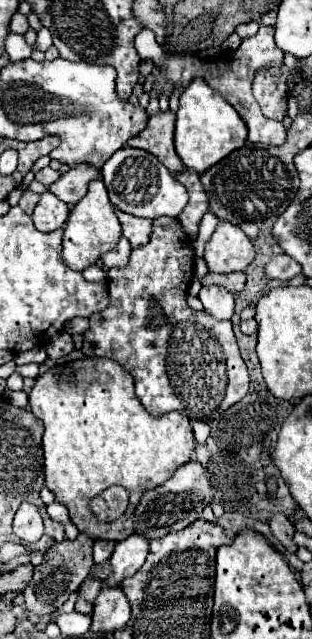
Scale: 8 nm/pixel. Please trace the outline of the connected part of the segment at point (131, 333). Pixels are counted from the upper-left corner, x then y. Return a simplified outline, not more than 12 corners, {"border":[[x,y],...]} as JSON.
{"border":[[176,218],[108,272],[84,356],[212,422],[248,392],[232,322],[186,304]]}

